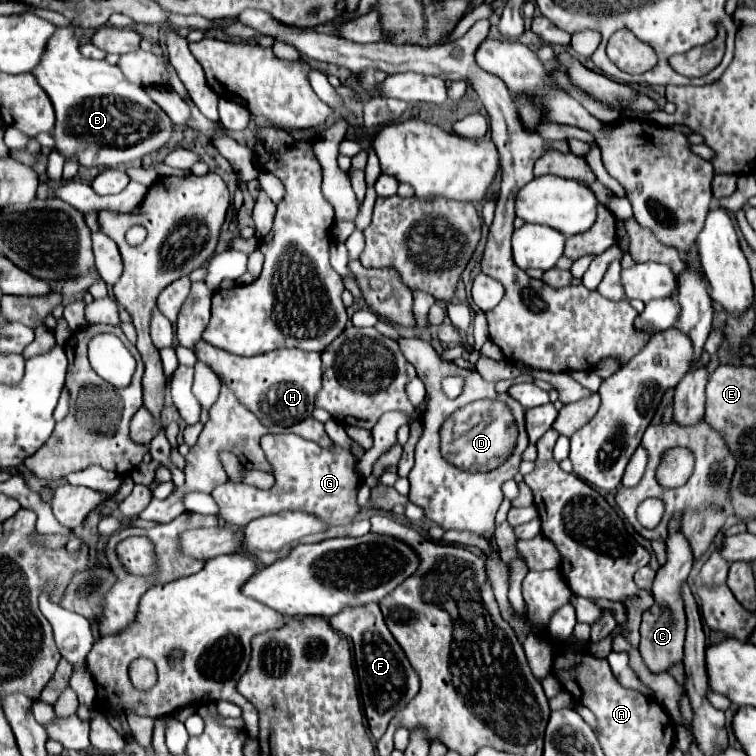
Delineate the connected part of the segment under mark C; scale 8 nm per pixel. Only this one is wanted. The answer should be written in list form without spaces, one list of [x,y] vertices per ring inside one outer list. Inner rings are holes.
[[[678,519],[670,523],[670,537],[666,541],[668,549],[668,563],[658,571],[652,595],[654,595],[654,605],[642,613],[642,623],[640,623],[640,655],[644,663],[650,667],[652,673],[664,673],[668,667],[674,663],[682,661],[682,647],[684,647],[684,633],[686,633],[686,615],[684,615],[684,603],[678,593],[680,585],[686,581],[690,569],[692,569],[692,549],[688,541],[684,539],[680,531]]]

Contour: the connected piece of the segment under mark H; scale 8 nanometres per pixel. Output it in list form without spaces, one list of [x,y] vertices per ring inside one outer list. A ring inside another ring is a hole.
[[[196,343],[196,357],[206,363],[226,385],[234,391],[236,399],[252,411],[266,427],[290,427],[308,419],[314,411],[314,399],[320,391],[320,353],[308,353],[300,349],[276,349],[256,357],[238,357],[228,351],[218,351],[210,343]]]

